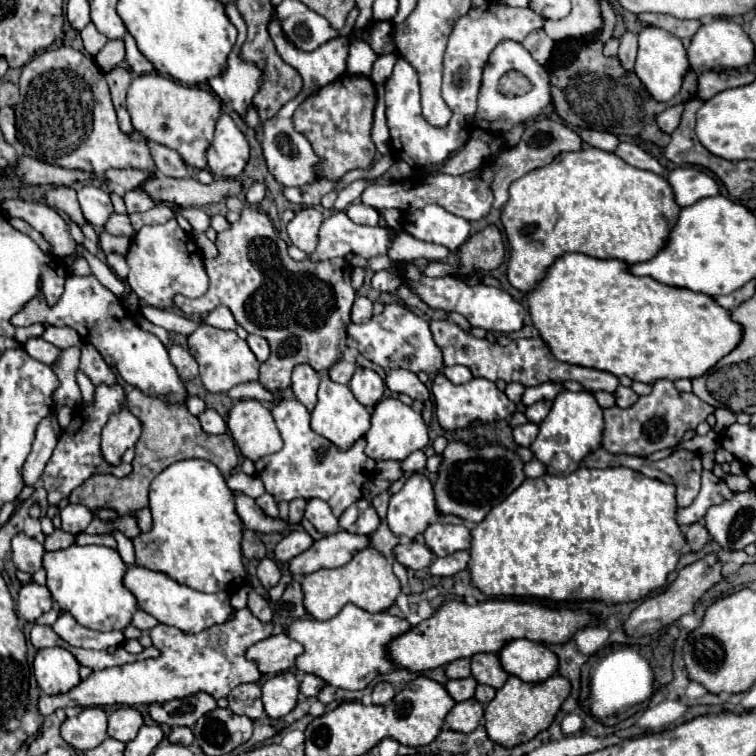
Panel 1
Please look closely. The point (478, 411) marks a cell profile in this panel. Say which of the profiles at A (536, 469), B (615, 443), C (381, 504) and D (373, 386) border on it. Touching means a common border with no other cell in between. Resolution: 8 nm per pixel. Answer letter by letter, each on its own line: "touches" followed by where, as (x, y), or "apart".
A: apart
B: apart
C: apart
D: apart

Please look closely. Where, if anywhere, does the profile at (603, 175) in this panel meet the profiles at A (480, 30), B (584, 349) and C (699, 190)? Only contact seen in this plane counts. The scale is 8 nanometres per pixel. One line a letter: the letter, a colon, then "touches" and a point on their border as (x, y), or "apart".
A: apart
B: touches (580, 253)
C: touches (672, 191)

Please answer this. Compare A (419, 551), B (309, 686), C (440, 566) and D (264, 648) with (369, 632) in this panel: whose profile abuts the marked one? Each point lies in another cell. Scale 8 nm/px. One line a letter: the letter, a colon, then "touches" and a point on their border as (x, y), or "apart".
A: apart
B: touches (316, 675)
C: apart
D: touches (296, 641)

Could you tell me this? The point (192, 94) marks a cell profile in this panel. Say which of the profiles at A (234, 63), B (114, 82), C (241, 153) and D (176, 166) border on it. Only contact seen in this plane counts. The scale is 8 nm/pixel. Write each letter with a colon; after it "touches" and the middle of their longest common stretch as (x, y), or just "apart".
A: touches (219, 101)
B: touches (127, 89)
C: touches (212, 139)
D: touches (176, 151)

